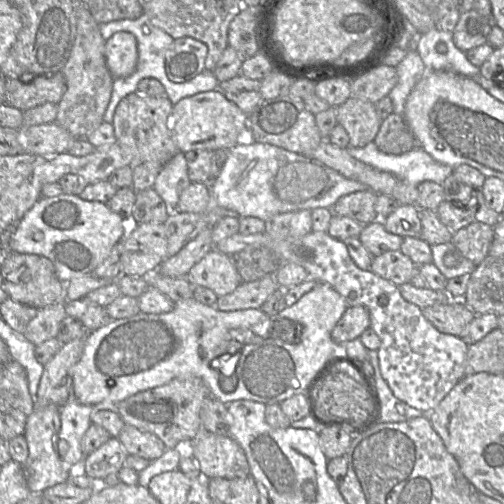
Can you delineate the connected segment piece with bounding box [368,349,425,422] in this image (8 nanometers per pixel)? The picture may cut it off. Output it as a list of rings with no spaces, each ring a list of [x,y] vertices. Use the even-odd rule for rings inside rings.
[[[368,349],[369,360],[374,370],[374,384],[381,400],[381,422],[404,422],[425,415],[424,412],[413,408],[394,396],[382,377],[378,352]]]

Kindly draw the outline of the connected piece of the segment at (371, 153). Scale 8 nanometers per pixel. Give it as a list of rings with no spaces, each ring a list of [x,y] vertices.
[[[374,141],[364,147],[347,147],[345,149],[357,160],[381,171],[389,172],[413,185],[424,181],[442,184],[455,168],[437,162],[420,146],[400,155],[382,152]]]

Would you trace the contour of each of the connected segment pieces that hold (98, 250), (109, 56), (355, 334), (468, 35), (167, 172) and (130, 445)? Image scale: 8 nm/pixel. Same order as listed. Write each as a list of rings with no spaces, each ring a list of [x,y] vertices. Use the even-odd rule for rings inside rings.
[[[79,195],[42,196],[8,232],[8,243],[11,251],[48,258],[54,264],[58,278],[68,282],[92,274],[121,241],[130,222],[111,211],[106,203],[86,201]]]
[[[118,31],[105,41],[105,58],[114,78],[131,75],[137,66],[136,37],[127,31]]]
[[[348,306],[331,332],[331,338],[338,346],[357,339],[370,327],[369,310],[364,306]]]
[[[473,8],[460,15],[452,32],[455,45],[467,52],[487,43],[487,36],[494,25],[489,16],[483,16]]]
[[[178,151],[161,168],[153,188],[172,212],[176,211],[180,195],[190,183],[185,153]]]
[[[125,425],[117,437],[128,455],[140,456],[149,461],[161,457],[167,449],[156,435]]]

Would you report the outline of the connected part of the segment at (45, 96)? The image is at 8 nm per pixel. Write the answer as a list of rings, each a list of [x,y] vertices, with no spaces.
[[[62,71],[36,75],[30,82],[6,78],[4,104],[21,111],[44,103],[58,104],[66,89],[67,83]]]

